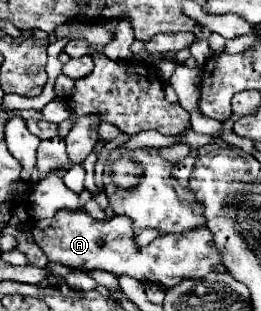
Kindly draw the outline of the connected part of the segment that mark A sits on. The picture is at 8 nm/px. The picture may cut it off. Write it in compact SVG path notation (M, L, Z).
M61 209L51 219L35 221L33 239L51 263L61 263L79 271L103 269L115 277L129 275L139 283L159 283L163 287L173 287L183 279L201 279L211 271L225 271L219 253L213 247L213 235L207 227L193 229L189 233L161 235L149 245L137 247L133 221L129 221L129 217L115 215L107 221L97 221L81 209Z

